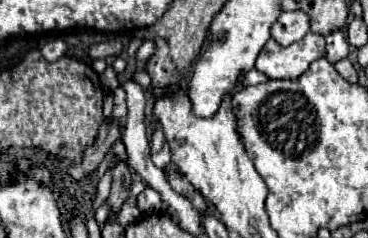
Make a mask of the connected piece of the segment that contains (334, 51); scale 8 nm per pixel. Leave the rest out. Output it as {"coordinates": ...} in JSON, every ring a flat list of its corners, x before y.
{"coordinates":[[333,30,325,36,325,40,327,40,327,60,331,64,349,54,349,42,345,38,345,30]]}

